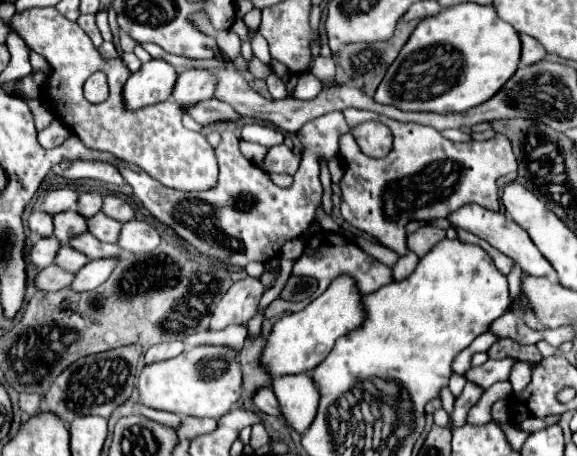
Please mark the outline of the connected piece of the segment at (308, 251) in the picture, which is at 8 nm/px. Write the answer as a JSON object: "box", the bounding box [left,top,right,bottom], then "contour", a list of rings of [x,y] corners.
{"box":[266,233,392,317],"contour":[[[316,233],[312,235],[308,241],[306,241],[306,249],[302,253],[302,257],[296,261],[294,265],[294,275],[310,275],[318,281],[318,289],[312,293],[312,297],[308,297],[308,301],[300,301],[300,303],[290,303],[290,301],[272,301],[266,309],[266,317],[278,317],[286,311],[302,311],[312,299],[316,299],[318,295],[324,293],[324,289],[330,285],[332,279],[336,279],[340,273],[346,273],[346,275],[352,275],[358,283],[358,287],[362,289],[362,295],[368,295],[368,293],[374,293],[376,289],[380,289],[382,285],[388,285],[392,281],[392,269],[382,265],[380,261],[376,261],[374,257],[366,255],[358,245],[354,245],[352,241],[342,241],[340,235],[336,233]]]}

